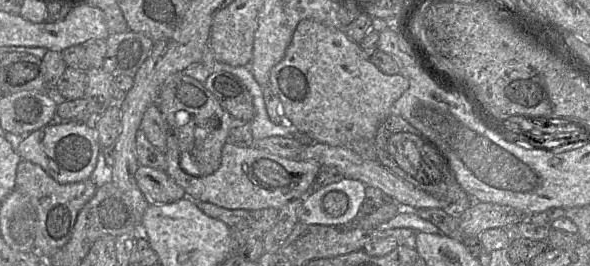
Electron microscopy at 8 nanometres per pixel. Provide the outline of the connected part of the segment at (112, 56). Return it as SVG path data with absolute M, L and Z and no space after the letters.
M128 30L112 33L106 40L106 54L102 69L113 77L135 76L148 57L154 42L147 36Z

